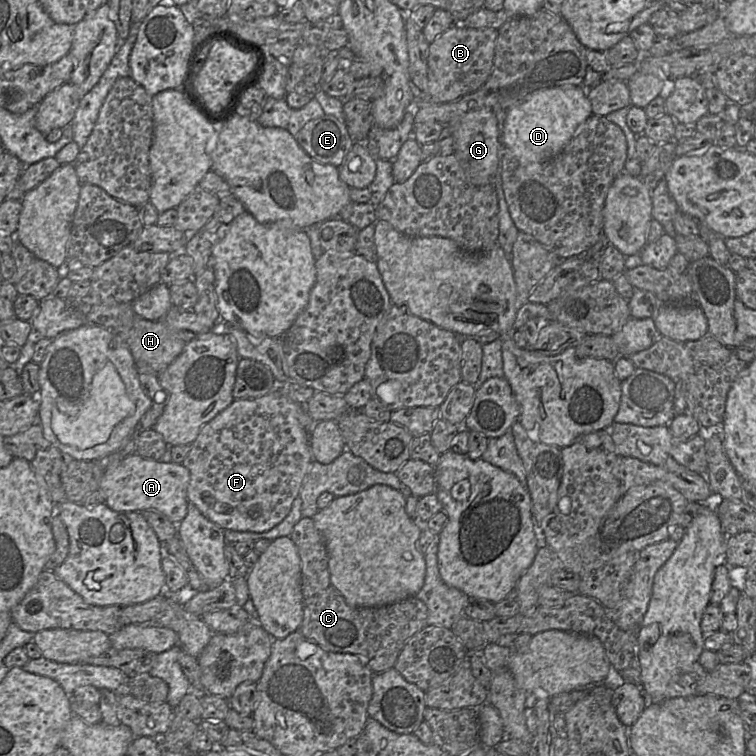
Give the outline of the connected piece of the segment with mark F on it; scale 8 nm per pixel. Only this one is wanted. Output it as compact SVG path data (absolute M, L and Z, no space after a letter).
M276 387L270 393L259 398L234 399L226 409L200 429L197 438L191 444L188 455L182 462L190 472L190 480L187 489L188 501L193 503L206 518L223 530L266 532L282 522L289 514L293 501L299 495L305 475L310 468L310 464L314 461L310 447L309 432L305 428L305 412L306 405L293 401L284 394L279 387Z

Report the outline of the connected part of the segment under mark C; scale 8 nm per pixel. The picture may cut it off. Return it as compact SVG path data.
M302 517L289 537L301 560L303 619L297 631L325 651L362 657L374 674L393 668L408 640L428 626L427 606L416 597L410 597L381 607L352 607L331 583L327 549L313 519Z

